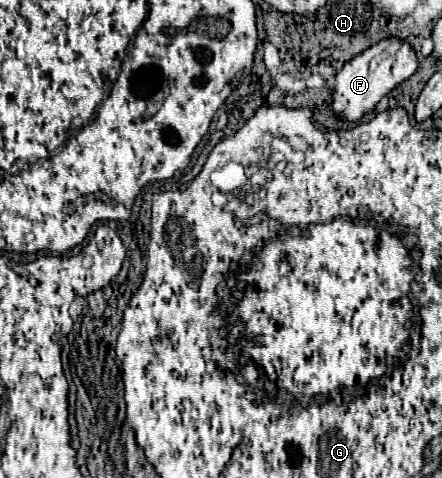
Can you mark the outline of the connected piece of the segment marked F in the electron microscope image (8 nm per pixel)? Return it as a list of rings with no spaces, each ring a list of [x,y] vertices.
[[[399,38],[381,40],[375,46],[367,48],[363,54],[357,54],[335,74],[331,90],[331,112],[345,122],[357,122],[363,114],[371,112],[385,94],[389,94],[395,86],[407,80],[415,70],[417,58],[407,42]]]

